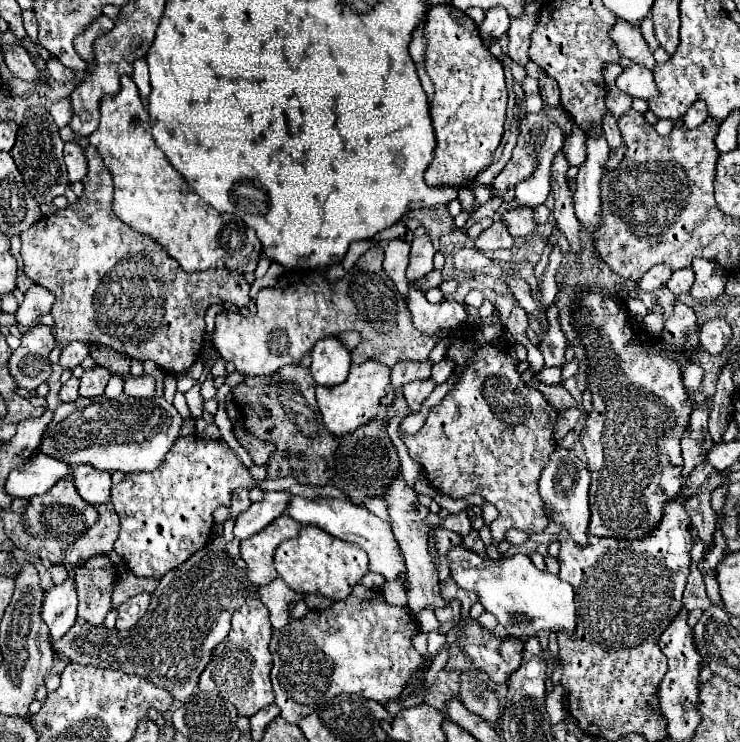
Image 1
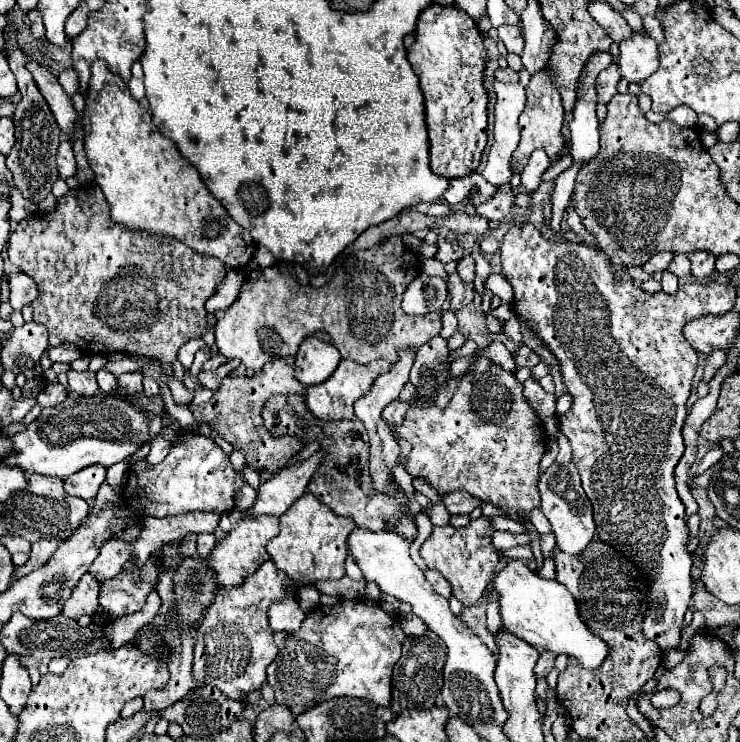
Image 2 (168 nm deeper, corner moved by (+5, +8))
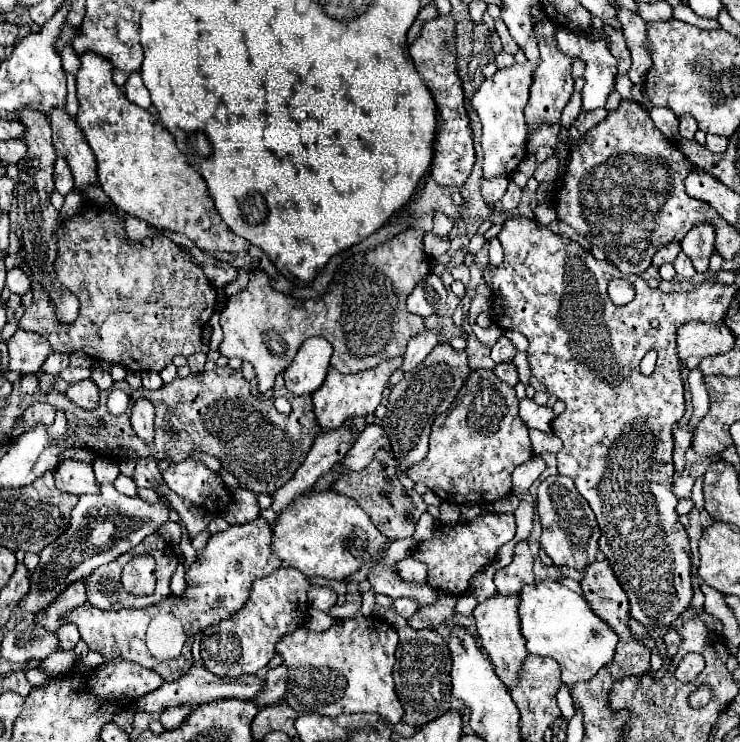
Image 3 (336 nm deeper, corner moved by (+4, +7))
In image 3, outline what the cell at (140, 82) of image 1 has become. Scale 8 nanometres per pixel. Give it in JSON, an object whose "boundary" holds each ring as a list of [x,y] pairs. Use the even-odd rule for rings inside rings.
{"boundary":[[[138,71],[130,73],[130,77],[128,77],[126,85],[124,85],[124,93],[126,93],[126,97],[128,97],[132,103],[140,105],[142,109],[148,109],[148,107],[150,107],[150,93],[148,93],[148,89],[144,87],[142,77],[140,77]]]}

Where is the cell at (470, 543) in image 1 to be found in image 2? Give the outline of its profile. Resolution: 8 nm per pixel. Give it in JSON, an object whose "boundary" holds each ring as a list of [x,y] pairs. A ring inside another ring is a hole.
{"boundary":[[[481,516],[473,520],[467,528],[451,528],[451,526],[435,526],[431,536],[421,544],[421,558],[427,562],[427,568],[437,570],[449,580],[453,596],[463,604],[471,606],[475,604],[481,596],[483,590],[487,588],[495,566],[499,562],[499,554],[491,542],[495,528],[491,526],[487,516]]]}

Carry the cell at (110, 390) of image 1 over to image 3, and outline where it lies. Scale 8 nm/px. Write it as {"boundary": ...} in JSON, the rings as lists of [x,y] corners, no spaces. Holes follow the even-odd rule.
{"boundary":[[[92,369],[92,381],[100,387],[100,389],[110,389],[112,387],[112,377],[110,377],[110,373],[106,373],[106,371],[100,371],[100,369]]]}

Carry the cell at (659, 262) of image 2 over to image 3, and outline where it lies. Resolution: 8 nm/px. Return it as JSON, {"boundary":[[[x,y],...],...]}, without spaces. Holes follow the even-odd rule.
{"boundary":[[[674,243],[674,245],[668,245],[668,247],[662,247],[654,257],[652,257],[652,265],[654,267],[662,267],[666,263],[674,263],[674,259],[678,257],[680,253],[680,245]]]}

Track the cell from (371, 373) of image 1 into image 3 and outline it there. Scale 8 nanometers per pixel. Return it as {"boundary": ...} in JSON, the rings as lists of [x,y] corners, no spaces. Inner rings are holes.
{"boundary":[[[400,359],[386,361],[386,363],[378,365],[376,369],[366,369],[366,371],[360,371],[356,375],[344,375],[344,373],[340,373],[336,369],[330,369],[326,381],[322,383],[322,387],[312,395],[314,415],[316,415],[318,423],[322,425],[322,429],[338,429],[352,415],[374,413],[376,407],[382,401],[382,391],[388,385],[390,375],[398,367],[400,367]]]}

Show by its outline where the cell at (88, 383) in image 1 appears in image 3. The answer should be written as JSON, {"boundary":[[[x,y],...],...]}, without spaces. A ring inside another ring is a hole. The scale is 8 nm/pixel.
{"boundary":[[[92,379],[72,383],[66,391],[70,401],[74,401],[76,405],[80,405],[84,409],[94,409],[98,405],[98,393],[100,393],[100,389],[94,385]]]}

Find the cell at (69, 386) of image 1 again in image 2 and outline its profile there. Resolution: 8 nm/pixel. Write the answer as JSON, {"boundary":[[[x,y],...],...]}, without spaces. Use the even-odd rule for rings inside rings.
{"boundary":[[[47,384],[47,388],[35,400],[41,408],[47,408],[47,406],[61,404],[65,398],[67,398],[67,394],[65,394],[65,388],[61,384]]]}

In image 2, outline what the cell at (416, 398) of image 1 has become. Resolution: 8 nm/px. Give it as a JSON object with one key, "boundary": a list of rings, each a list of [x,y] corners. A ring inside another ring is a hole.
{"boundary":[[[391,402],[385,410],[383,410],[383,420],[391,426],[391,428],[397,428],[401,422],[403,422],[403,418],[405,418],[405,412],[407,412],[407,408],[409,408],[409,404],[407,402]]]}

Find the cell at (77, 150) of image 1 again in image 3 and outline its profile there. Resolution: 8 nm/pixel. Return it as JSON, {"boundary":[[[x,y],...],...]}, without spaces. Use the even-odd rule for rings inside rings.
{"boundary":[[[58,157],[56,159],[56,165],[54,165],[54,189],[60,193],[60,195],[68,195],[70,191],[74,191],[74,177],[72,177],[72,171],[70,171],[70,165],[66,163],[66,159]]]}

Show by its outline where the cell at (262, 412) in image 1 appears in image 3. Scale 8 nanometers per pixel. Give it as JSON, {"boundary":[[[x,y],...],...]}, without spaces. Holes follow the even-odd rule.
{"boundary":[[[380,449],[374,455],[372,463],[366,469],[340,473],[340,477],[330,485],[330,491],[346,497],[354,497],[360,503],[360,507],[368,513],[370,521],[378,527],[378,531],[392,541],[402,537],[412,537],[418,517],[426,511],[426,503],[422,501],[422,497],[416,491],[408,491],[398,481],[398,475],[394,469],[394,457],[384,449]]]}

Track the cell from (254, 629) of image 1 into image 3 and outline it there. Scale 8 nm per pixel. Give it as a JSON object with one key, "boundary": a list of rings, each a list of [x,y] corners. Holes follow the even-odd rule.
{"boundary":[[[278,567],[272,575],[256,579],[250,591],[250,599],[238,613],[210,625],[202,631],[202,663],[208,671],[220,677],[240,677],[256,673],[266,667],[276,655],[274,645],[290,631],[298,629],[306,621],[306,591],[310,579],[292,567]]]}

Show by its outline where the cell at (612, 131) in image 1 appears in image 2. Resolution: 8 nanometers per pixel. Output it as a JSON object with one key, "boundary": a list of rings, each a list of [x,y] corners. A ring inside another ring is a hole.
{"boundary":[[[613,62],[609,68],[605,68],[597,76],[597,94],[599,94],[601,104],[607,104],[617,94],[619,80],[621,80],[621,70],[617,68],[617,62]]]}

